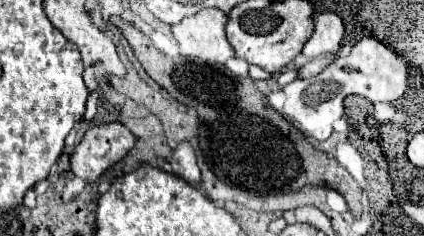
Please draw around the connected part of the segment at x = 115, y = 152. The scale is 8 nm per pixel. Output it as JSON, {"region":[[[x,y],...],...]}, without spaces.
{"region":[[[121,122],[93,124],[71,154],[71,170],[85,182],[95,182],[111,164],[119,162],[135,144],[135,136]]]}

